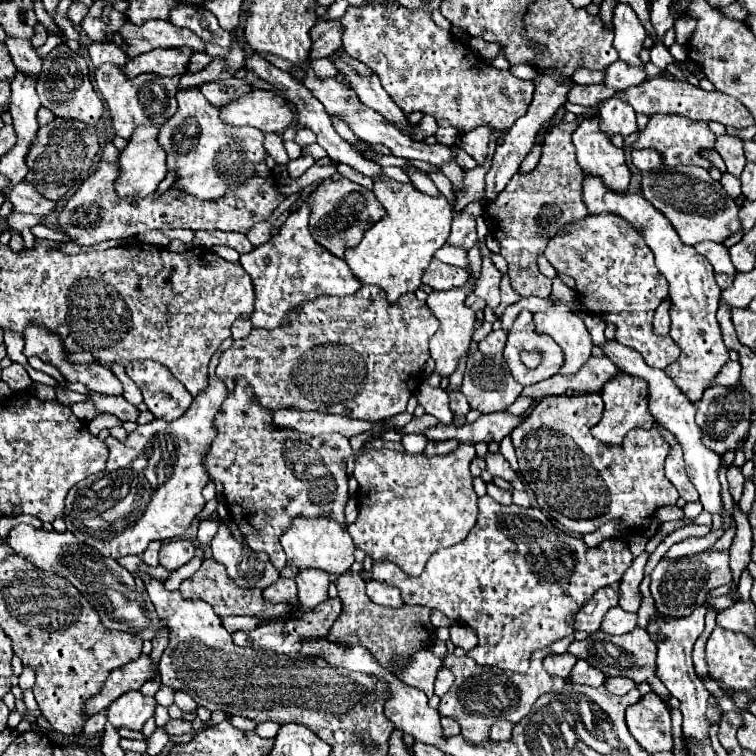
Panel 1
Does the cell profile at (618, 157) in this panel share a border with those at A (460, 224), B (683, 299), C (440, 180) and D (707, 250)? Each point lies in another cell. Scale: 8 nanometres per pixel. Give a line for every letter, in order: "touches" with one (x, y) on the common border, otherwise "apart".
A: apart
B: touches (605, 183)
C: apart
D: apart

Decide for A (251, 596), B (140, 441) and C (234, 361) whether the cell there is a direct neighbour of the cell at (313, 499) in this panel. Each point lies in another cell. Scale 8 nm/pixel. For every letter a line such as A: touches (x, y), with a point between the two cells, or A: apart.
A: apart
B: touches (213, 439)
C: touches (254, 394)

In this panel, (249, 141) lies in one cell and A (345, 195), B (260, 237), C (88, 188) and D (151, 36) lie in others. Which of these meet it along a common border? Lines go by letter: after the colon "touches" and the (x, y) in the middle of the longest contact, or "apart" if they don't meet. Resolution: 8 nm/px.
A: apart
B: apart
C: touches (207, 199)
D: apart

